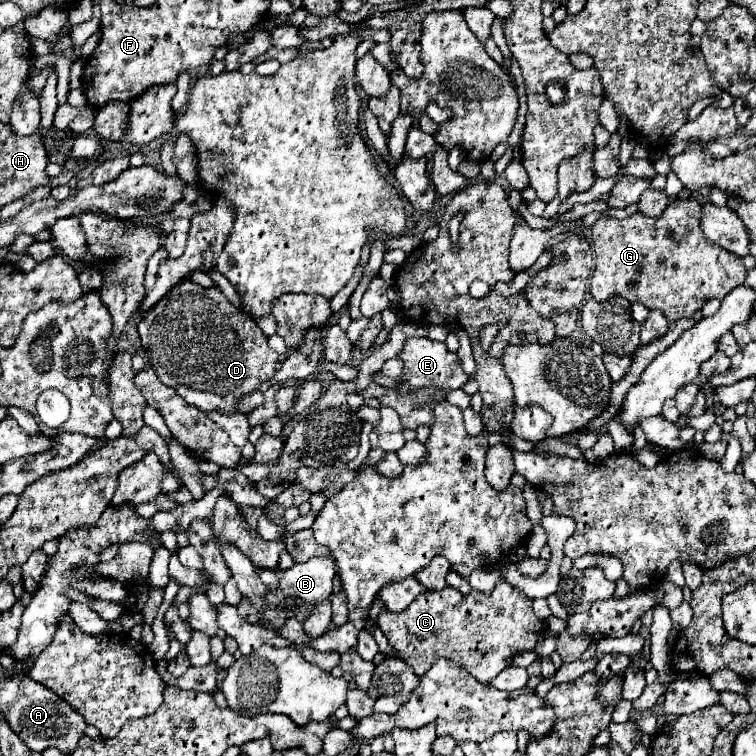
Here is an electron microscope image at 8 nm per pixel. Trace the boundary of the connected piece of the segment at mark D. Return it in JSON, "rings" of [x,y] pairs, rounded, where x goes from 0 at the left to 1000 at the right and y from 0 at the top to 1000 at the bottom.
{"rings":[[[241,370],[188,418],[188,423],[183,426],[183,442],[193,463],[196,484],[204,487],[204,492],[220,511],[233,513],[233,519],[246,526],[246,532],[257,534],[267,545],[310,545],[310,534],[320,521],[341,516],[344,508],[349,503],[357,503],[365,492],[368,466],[354,458],[354,444],[331,418],[325,418],[325,413],[304,402],[304,397],[288,378],[270,381],[251,370]]]}

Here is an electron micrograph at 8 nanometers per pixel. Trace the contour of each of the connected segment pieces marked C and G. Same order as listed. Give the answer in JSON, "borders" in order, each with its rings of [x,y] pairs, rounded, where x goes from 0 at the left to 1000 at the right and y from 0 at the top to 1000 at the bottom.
{"borders":[[[[661,767],[648,788],[630,780],[624,780],[619,788],[611,788],[598,775],[590,775],[582,783],[563,780],[529,812],[505,807],[500,812],[500,828],[521,860],[548,884],[553,894],[558,894],[574,878],[574,873],[593,870],[608,876],[632,902],[648,902],[656,897],[675,878],[675,870],[683,862],[706,860],[712,844],[717,841],[717,823],[704,810],[704,794],[685,778],[675,775],[669,767]]],[[[892,265],[870,288],[857,288],[847,280],[831,288],[794,288],[780,299],[783,325],[788,333],[788,354],[780,373],[780,389],[788,399],[799,399],[804,392],[823,392],[833,399],[847,399],[857,410],[870,410],[884,426],[899,421],[915,421],[921,407],[929,407],[937,394],[958,394],[968,381],[979,378],[987,368],[987,354],[979,341],[937,323],[923,302],[926,270],[921,265]]]]}

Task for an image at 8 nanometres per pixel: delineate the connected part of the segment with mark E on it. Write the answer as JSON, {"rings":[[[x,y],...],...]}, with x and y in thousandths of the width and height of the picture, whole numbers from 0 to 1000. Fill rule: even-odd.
{"rings":[[[542,447],[534,455],[534,463],[529,468],[529,474],[534,476],[534,489],[529,497],[529,508],[534,519],[521,519],[521,516],[511,516],[511,513],[484,513],[481,519],[476,519],[481,526],[500,526],[508,537],[521,540],[529,548],[532,563],[550,569],[558,561],[566,561],[571,556],[571,542],[577,532],[585,529],[587,519],[593,513],[608,513],[611,508],[619,505],[616,492],[611,489],[611,479],[606,474],[603,466],[590,463],[590,458],[585,452],[571,452],[569,447]]]}

